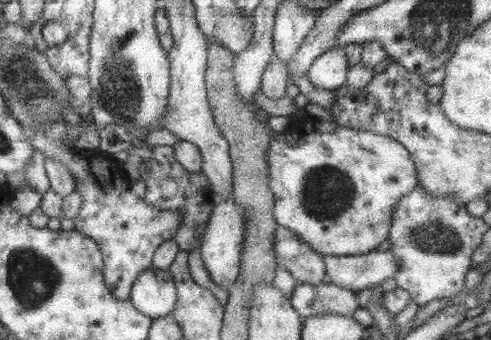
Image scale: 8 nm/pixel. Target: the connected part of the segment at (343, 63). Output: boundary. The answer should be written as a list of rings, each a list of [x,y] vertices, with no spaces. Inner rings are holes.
[[[336,47],[316,58],[308,73],[310,81],[317,89],[336,90],[345,86],[351,67],[347,50]]]

